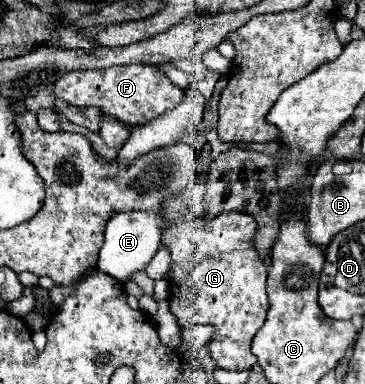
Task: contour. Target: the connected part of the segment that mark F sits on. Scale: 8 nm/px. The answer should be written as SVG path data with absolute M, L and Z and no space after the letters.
M124 64L102 70L70 70L54 84L54 96L72 106L96 106L114 116L124 126L144 126L160 114L174 110L184 96L184 90L174 86L170 78L154 64Z

